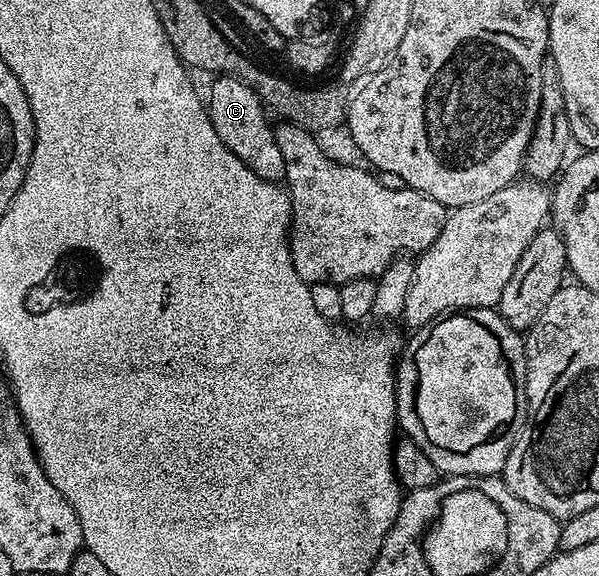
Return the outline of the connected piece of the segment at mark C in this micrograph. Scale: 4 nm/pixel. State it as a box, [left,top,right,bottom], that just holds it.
[208,74,286,184]

